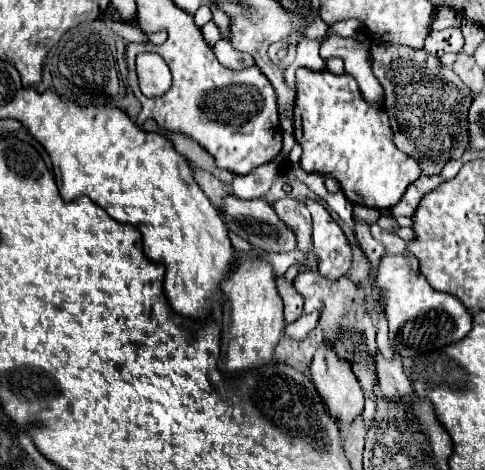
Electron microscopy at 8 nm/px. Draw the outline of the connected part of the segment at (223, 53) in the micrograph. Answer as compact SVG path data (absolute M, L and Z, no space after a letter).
M218 40L214 44L214 54L216 58L230 70L244 70L254 66L254 58L250 54L242 54L238 52L232 44L228 44L226 40Z

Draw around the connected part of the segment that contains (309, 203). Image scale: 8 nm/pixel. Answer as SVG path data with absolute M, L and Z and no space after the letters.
M310 198L304 202L312 214L312 250L318 258L320 274L334 278L344 276L352 262L352 250L344 232L320 202Z

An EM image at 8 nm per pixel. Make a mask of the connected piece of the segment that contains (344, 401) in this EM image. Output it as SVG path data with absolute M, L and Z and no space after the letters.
M322 344L314 356L310 370L312 370L312 380L316 386L316 392L322 398L326 412L330 414L330 418L334 418L340 432L344 432L364 412L364 392L362 392L356 376L352 374L350 362L344 358L338 358L334 350L330 350L326 344Z

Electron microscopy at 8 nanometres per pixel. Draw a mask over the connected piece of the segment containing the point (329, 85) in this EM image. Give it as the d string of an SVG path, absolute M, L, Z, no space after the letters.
M298 68L298 94L293 112L295 140L302 146L300 166L306 172L334 176L352 204L390 210L408 186L420 178L418 160L406 156L392 140L394 132L384 112L374 110L360 94L356 80L348 74L336 76L328 70L312 72Z

